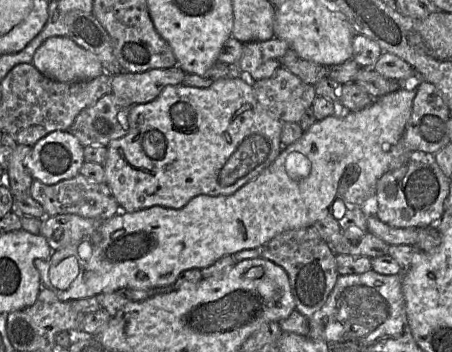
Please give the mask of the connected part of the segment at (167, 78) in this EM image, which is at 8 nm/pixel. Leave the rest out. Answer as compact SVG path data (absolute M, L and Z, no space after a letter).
M178 65L145 72L121 72L112 76L112 93L131 106L148 103L156 99L165 88L183 84L185 74Z

